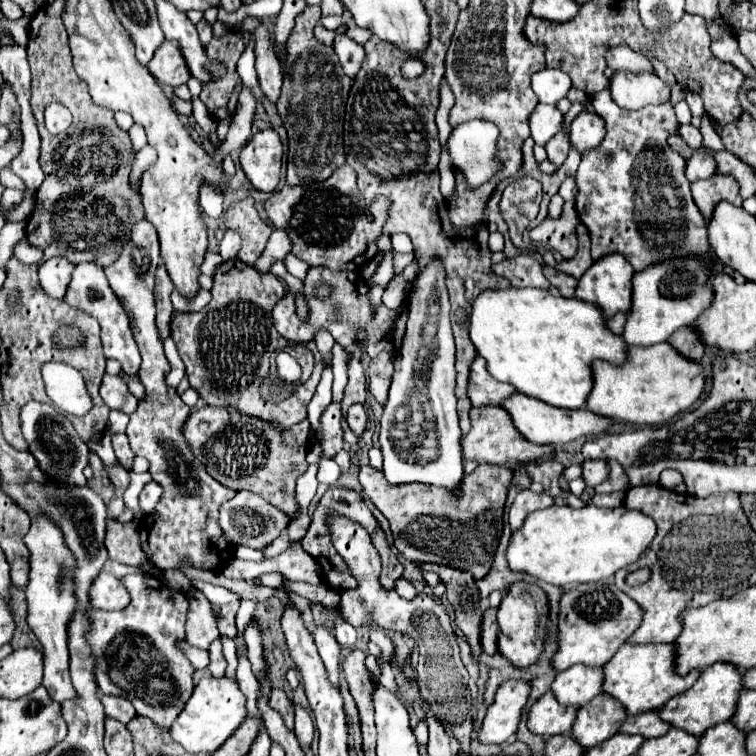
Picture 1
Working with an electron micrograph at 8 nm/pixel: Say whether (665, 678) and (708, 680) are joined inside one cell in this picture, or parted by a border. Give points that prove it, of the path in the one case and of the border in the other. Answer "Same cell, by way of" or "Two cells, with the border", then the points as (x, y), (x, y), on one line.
Two cells, with the border (659, 711), (670, 698), (674, 698), (674, 696), (689, 690), (698, 679), (700, 671)

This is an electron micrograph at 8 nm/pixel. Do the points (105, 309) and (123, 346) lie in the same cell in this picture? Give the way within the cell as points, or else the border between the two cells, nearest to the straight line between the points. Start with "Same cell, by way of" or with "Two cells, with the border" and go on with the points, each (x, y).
Same cell, by way of (113, 328)

